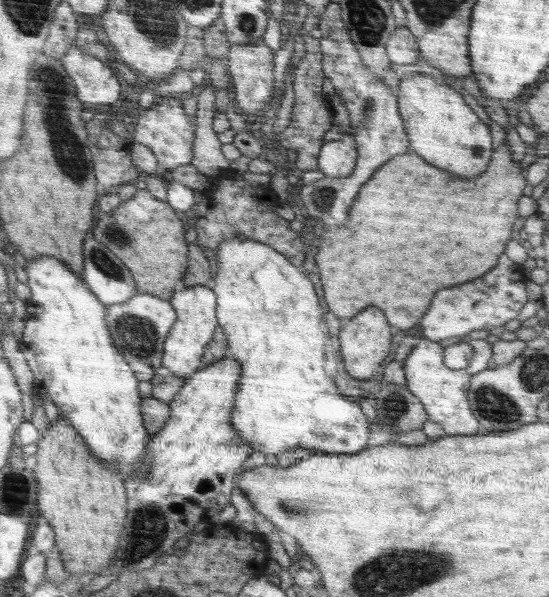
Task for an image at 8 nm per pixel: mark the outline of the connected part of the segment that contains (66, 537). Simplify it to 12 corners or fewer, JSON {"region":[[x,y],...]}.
{"region":[[68,416],[38,443],[40,511],[67,573],[111,565],[126,477]]}

